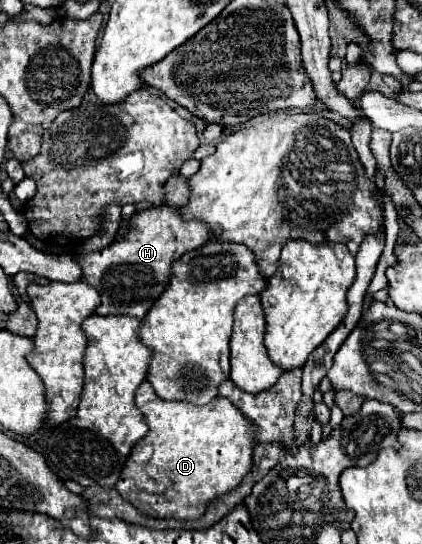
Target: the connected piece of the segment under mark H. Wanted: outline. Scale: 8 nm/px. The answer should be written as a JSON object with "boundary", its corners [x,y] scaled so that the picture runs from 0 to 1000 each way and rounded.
{"boundary":[[[355,381],[322,392],[308,406],[294,439],[270,443],[242,461],[194,469],[194,513],[237,535],[242,557],[232,579],[313,579],[336,586],[365,553],[389,539],[408,509],[408,483],[450,458],[479,454],[498,443],[502,421],[474,403],[431,403],[427,381]]]}

